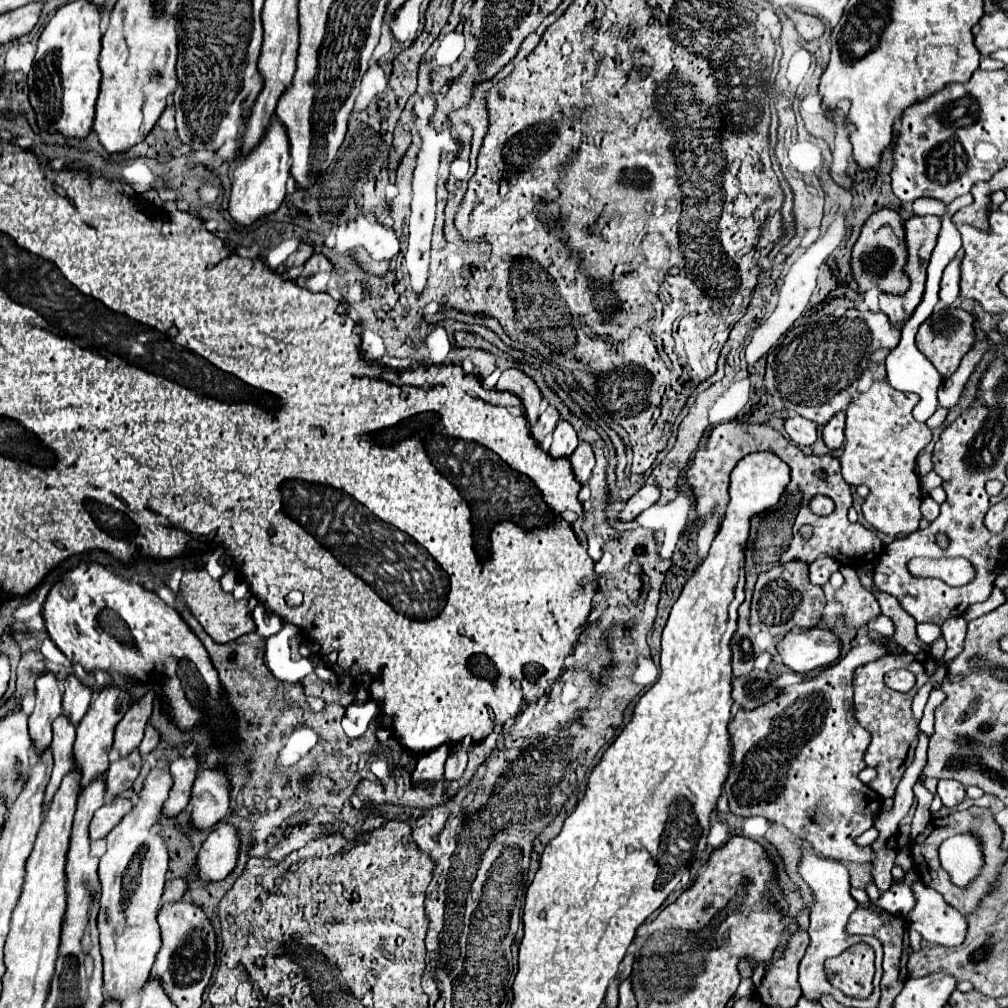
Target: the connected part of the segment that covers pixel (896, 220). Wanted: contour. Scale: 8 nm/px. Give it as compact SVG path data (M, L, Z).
M883 208L871 214L861 228L861 236L857 244L853 246L853 256L851 256L851 266L853 266L853 276L859 284L861 290L861 276L869 276L869 280L875 280L879 290L883 292L893 292L893 294L903 294L909 288L909 280L903 274L903 266L907 262L907 248L905 248L905 230L899 214L895 210Z

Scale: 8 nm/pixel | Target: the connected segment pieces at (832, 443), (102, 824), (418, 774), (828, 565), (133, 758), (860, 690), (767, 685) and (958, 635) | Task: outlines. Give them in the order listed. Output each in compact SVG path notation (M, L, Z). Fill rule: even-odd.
M837 412L825 426L823 426L823 442L831 450L839 450L845 444L843 436L843 426L845 426L845 414Z
M113 798L111 802L105 802L95 814L93 820L89 824L89 838L91 840L99 840L105 838L119 822L125 814L129 814L129 810L133 808L131 800L127 798Z
M439 746L429 754L423 754L415 766L413 782L435 782L443 778L443 766L449 756L449 746Z
M821 556L813 564L809 564L809 580L815 586L823 586L831 578L831 574L837 570L839 570L839 562L835 558Z
M133 750L129 756L119 758L117 762L113 762L107 770L107 800L111 800L113 796L125 792L135 778L139 776L141 770L141 754L139 750Z
M905 652L903 656L889 656L889 658L881 658L877 662L871 662L867 666L861 666L855 672L853 678L853 710L855 718L863 728L867 728L873 736L869 750L865 754L865 764L877 770L877 778L871 780L871 790L875 790L881 798L891 798L895 794L895 788L899 784L899 780L903 778L905 772L905 762L907 756L911 752L911 748L917 744L919 738L919 722L913 718L911 712L911 700L917 694L917 690L931 682L931 676L935 674L937 662L933 656L923 656L923 654L909 654ZM895 668L907 668L909 672L913 672L917 676L917 684L913 690L909 692L895 692L891 688L885 686L883 682L883 674L887 670L895 670Z
M743 676L737 678L733 682L733 700L737 704L741 704L741 708L753 710L769 700L773 700L775 696L779 696L779 688L771 686L773 676L765 676L765 678L757 678L753 680L751 676Z
M957 616L957 618L949 618L941 624L943 630L943 638L947 642L947 650L941 656L941 664L947 666L953 658L957 658L963 650L963 642L965 642L965 630L967 630L967 622Z

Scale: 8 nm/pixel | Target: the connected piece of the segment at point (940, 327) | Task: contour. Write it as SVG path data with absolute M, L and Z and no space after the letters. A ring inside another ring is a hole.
M945 308L945 310L933 312L933 316L921 324L921 328L915 336L915 344L921 350L921 354L925 354L925 358L929 358L929 362L939 370L939 374L943 378L949 378L953 374L953 370L959 368L961 358L971 350L971 346L975 342L973 322L975 322L975 318L969 312L965 312L961 308Z

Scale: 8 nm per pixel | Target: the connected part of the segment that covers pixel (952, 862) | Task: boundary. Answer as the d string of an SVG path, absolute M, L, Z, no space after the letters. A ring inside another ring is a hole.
M973 832L957 834L953 838L947 838L939 846L939 862L949 872L951 882L955 886L969 886L973 878L981 872L983 854L981 854L981 840Z

